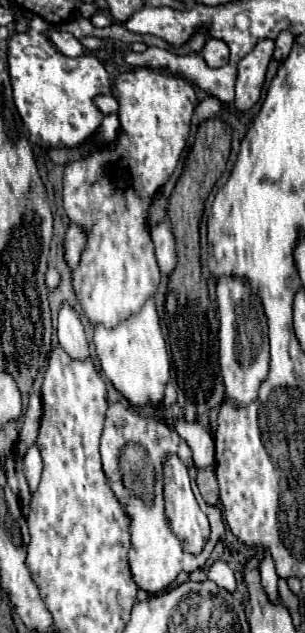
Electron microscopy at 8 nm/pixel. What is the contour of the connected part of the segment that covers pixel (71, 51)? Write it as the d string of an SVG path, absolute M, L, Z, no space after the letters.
M49 27L47 31L47 39L67 57L77 57L77 55L83 55L83 45L71 35L71 33L65 33L65 31L59 31L55 27Z

